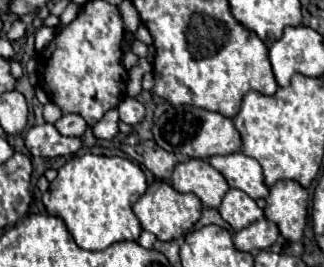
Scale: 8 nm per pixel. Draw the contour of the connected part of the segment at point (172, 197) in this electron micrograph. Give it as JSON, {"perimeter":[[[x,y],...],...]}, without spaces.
{"perimeter":[[[164,180],[152,182],[148,186],[146,194],[134,204],[134,214],[138,216],[142,228],[148,230],[148,232],[152,232],[152,234],[156,234],[156,238],[162,240],[162,242],[176,240],[176,238],[182,238],[184,234],[188,234],[194,228],[194,224],[198,222],[200,212],[202,212],[202,202],[198,200],[198,196],[194,196],[192,192],[190,194],[176,192]]]}

